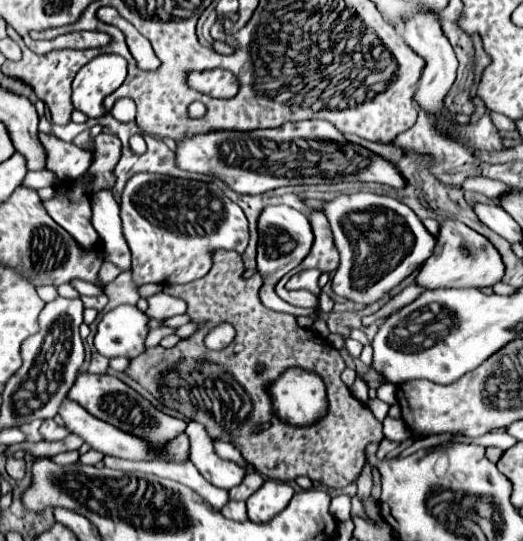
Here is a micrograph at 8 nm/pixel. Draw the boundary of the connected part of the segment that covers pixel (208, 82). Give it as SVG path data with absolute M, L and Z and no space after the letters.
M209 69L201 73L193 71L193 73L187 73L187 81L191 89L211 97L221 97L221 99L235 97L239 91L237 77L225 69Z

